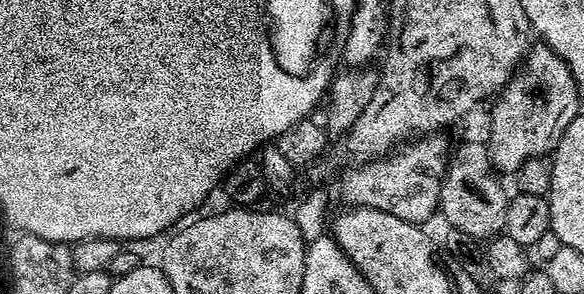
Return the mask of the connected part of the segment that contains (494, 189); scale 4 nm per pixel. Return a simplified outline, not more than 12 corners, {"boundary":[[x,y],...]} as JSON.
{"boundary":[[482,140],[454,146],[439,213],[483,243],[509,193]]}

